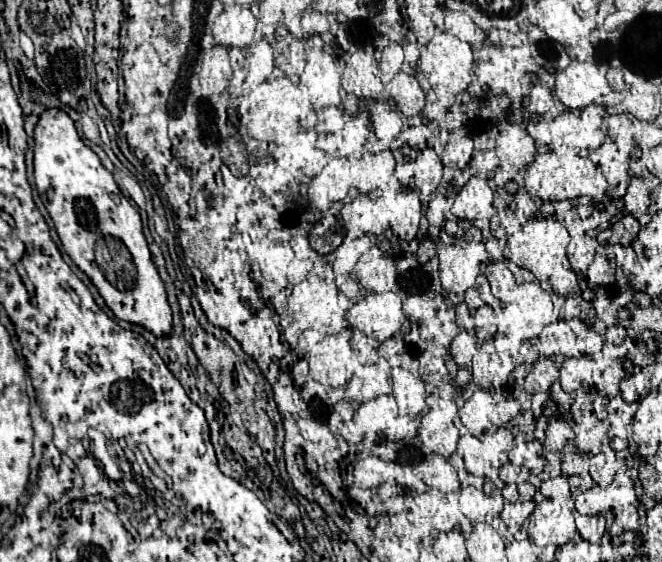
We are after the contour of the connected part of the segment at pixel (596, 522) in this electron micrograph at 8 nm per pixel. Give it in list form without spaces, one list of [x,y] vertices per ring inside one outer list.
[[[574,512],[575,524],[580,536],[584,539],[594,539],[599,543],[604,532],[606,532],[606,519],[601,515],[585,516]]]

